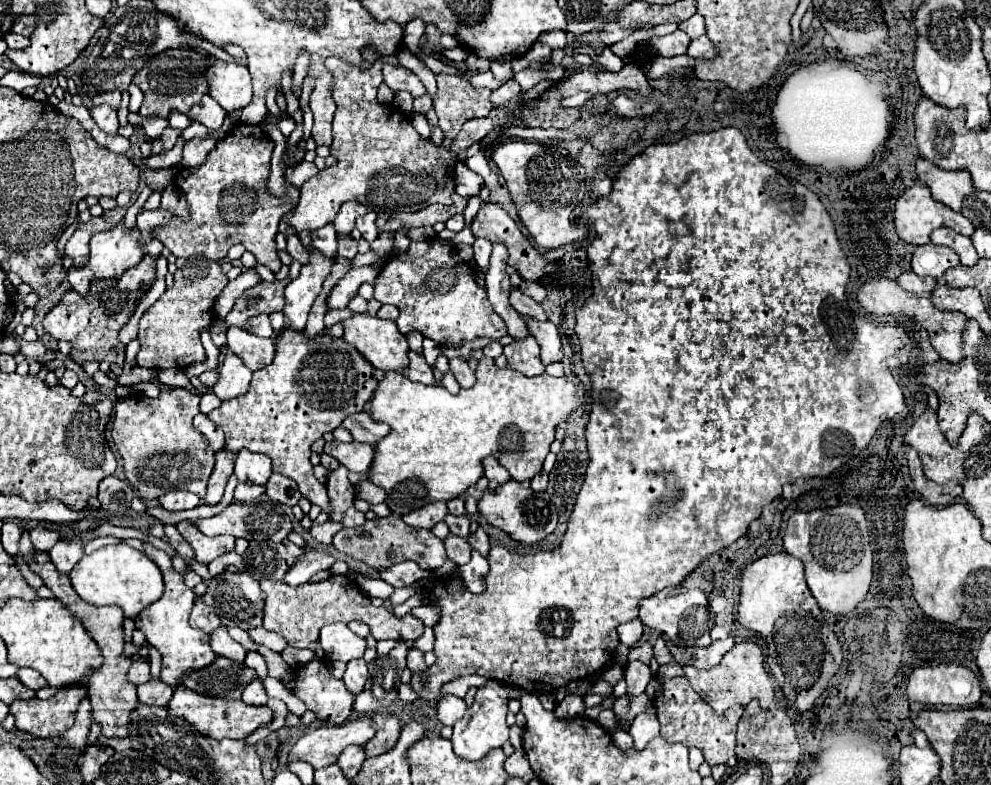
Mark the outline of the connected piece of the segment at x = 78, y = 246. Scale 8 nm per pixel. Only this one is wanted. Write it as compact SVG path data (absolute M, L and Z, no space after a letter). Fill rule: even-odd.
M92 217L88 223L78 223L76 231L72 233L72 237L68 239L68 245L66 245L66 255L70 255L74 259L74 265L82 265L82 261L88 261L90 237L96 231L110 231L110 227L114 227L114 225L108 223L104 217Z

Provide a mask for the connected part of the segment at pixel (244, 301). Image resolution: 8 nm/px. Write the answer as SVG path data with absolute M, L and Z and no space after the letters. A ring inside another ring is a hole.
M290 279L284 281L272 281L272 283L260 283L256 287L250 287L246 293L242 293L232 311L226 315L226 323L228 325L242 325L246 319L256 317L256 315L270 315L274 311L282 311L282 303L284 303L284 287L288 285Z

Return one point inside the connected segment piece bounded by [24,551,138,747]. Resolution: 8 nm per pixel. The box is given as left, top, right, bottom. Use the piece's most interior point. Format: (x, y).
(113, 697)

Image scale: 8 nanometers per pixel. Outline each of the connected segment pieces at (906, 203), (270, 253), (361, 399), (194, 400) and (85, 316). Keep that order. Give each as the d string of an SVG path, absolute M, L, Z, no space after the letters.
M914 185L910 189L906 189L898 201L896 201L896 209L894 209L894 225L896 225L896 231L898 235L906 241L906 243L912 243L912 245L924 245L930 241L930 233L938 227L949 227L954 229L961 235L971 237L974 233L974 225L970 223L962 215L958 215L956 211L950 211L950 207L946 207L944 203L938 203L932 199L930 195L930 189L924 187L924 185Z
M238 123L226 139L218 141L200 167L180 171L174 183L188 199L190 221L172 221L156 229L156 237L164 243L164 247L176 257L202 253L216 261L226 257L230 245L242 243L258 263L276 273L282 263L278 259L274 237L282 217L294 207L294 203L298 203L300 189L284 183L286 199L276 199L272 193L268 193L272 151L274 143L260 125Z
M284 325L274 345L274 361L254 373L246 395L222 401L208 417L224 429L226 447L230 451L238 453L246 447L254 453L268 455L274 473L294 479L302 497L330 513L326 487L318 483L312 471L310 445L326 431L340 427L346 415L364 411L364 405L372 399L378 385L374 367L354 345L344 339L328 337L326 333L318 333L310 339L304 331L294 331L294 327Z
M184 389L160 391L160 395L156 399L148 399L144 395L130 395L130 397L118 399L114 403L112 439L124 461L126 481L134 487L134 491L140 493L140 499L150 501L160 495L166 495L166 491L176 491L176 489L192 491L200 499L204 499L206 483L214 469L214 451L210 451L206 437L192 427L192 417L196 417L200 413L198 403L200 403L200 397L192 395Z
M142 257L142 261L124 273L122 279L106 279L106 281L94 281L90 287L88 297L68 291L64 293L62 301L48 311L44 317L44 329L54 339L68 341L72 345L70 357L76 363L84 361L108 361L112 367L112 373L122 375L124 367L124 345L118 341L118 331L128 323L132 317L138 301L142 299L142 285L154 283L156 273L156 261L152 257Z

